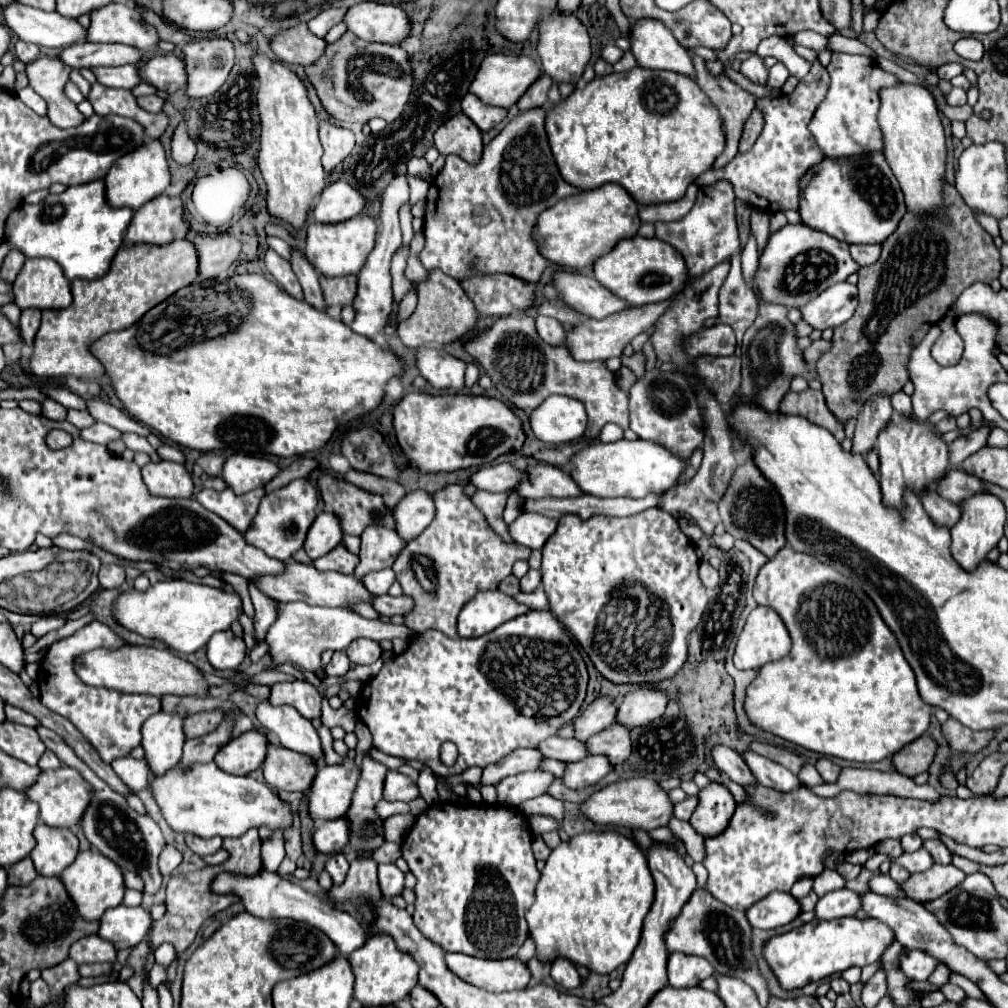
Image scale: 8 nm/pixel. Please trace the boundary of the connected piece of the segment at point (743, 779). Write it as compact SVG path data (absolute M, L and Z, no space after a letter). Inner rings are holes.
M716 746L712 752L714 752L712 756L714 756L716 768L722 770L732 782L736 782L740 786L756 786L758 784L754 774L750 772L750 768L746 766L744 758L738 752L734 752L726 746Z

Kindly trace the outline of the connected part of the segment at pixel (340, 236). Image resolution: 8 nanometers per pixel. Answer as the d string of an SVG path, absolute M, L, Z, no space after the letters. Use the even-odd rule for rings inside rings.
M354 216L346 222L336 222L336 224L312 222L308 226L304 250L318 274L324 276L358 274L366 262L366 256L374 248L374 236L376 236L376 220L370 216Z

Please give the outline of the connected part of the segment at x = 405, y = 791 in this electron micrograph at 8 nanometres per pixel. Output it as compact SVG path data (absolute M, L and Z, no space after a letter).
M390 770L386 774L386 782L384 782L384 800L410 802L414 798L418 798L416 784L408 776L404 776L396 770Z

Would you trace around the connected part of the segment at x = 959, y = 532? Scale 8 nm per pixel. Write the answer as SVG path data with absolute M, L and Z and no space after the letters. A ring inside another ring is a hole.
M974 494L972 498L964 500L962 504L962 518L960 522L950 530L952 532L952 556L954 560L968 572L976 570L978 562L984 562L988 552L1000 542L1004 536L1004 522L1006 522L1006 510L1000 498L994 494Z

